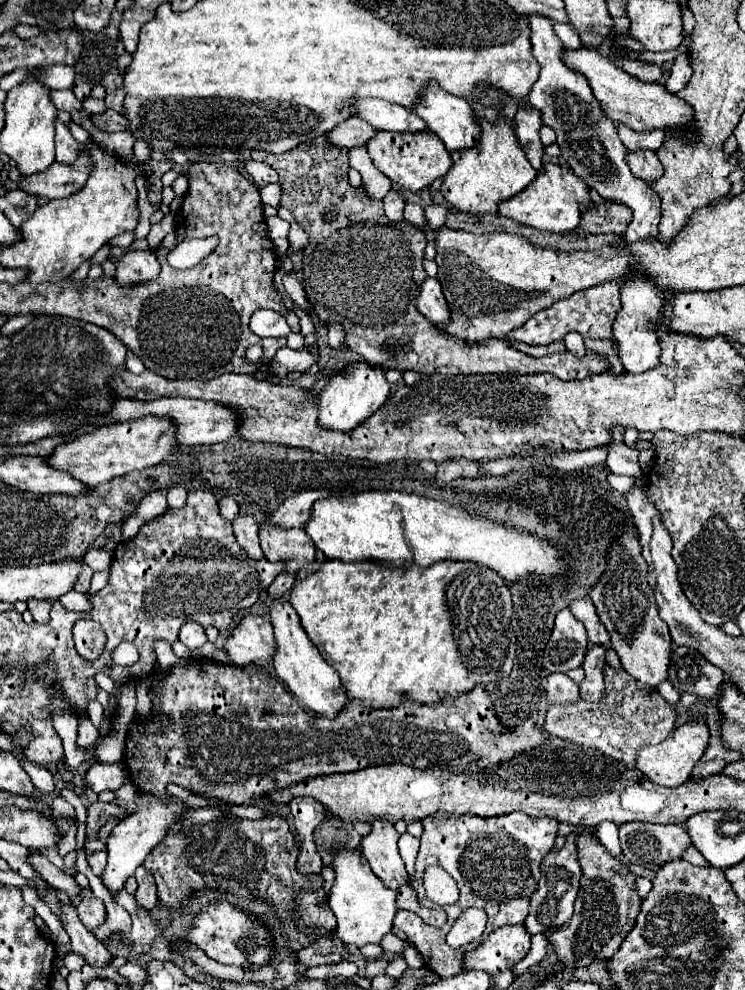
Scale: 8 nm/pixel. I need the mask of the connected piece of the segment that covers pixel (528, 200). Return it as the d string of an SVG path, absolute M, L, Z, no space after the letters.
M547 162L543 164L543 170L537 172L537 178L523 192L499 204L499 214L537 230L571 232L579 224L581 204L591 204L589 188L585 188L585 184L581 184L581 180L577 180L577 176L573 176L567 166Z

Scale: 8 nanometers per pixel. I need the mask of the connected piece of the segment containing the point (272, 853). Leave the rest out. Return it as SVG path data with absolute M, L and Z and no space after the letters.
M195 808L181 816L181 820L169 828L167 836L153 848L153 852L145 858L143 866L149 868L155 876L157 896L167 906L179 908L179 902L191 894L193 888L217 888L223 892L231 892L237 896L261 896L269 902L275 902L277 912L283 918L289 918L289 924L295 922L291 916L291 902L305 890L317 890L323 886L321 874L305 876L297 872L297 856L299 856L299 840L291 832L287 820L279 814L267 814L261 820L241 820L221 808Z

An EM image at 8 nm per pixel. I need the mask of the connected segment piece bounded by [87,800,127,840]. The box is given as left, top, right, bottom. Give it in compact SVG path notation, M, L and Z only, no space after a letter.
M93 802L89 808L87 808L87 838L89 840L95 840L99 828L105 824L107 818L111 816L117 816L117 818L123 818L127 816L127 810L117 806L115 802Z

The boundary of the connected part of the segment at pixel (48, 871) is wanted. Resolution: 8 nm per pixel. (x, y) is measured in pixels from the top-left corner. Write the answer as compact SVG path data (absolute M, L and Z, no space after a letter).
M31 852L29 862L33 864L33 868L37 868L37 872L47 880L49 886L53 886L53 888L57 888L57 890L63 890L63 892L65 892L67 896L71 896L71 898L81 896L83 888L77 884L75 876L69 874L69 872L59 870L57 866L53 866L43 854L39 854L39 852Z

